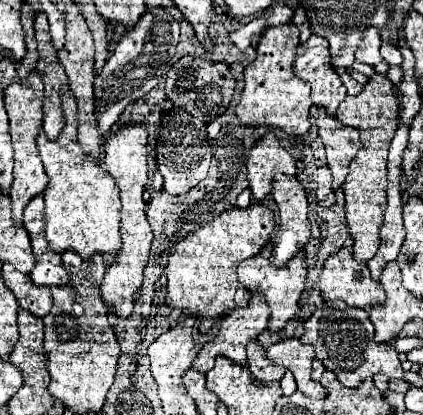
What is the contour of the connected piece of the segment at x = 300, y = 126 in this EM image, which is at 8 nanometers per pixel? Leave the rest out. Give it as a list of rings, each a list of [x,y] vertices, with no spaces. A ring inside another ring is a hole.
[[[282,24],[278,28],[268,28],[258,46],[256,60],[244,68],[244,90],[240,104],[236,106],[236,116],[244,126],[276,126],[290,136],[306,136],[308,134],[308,112],[310,112],[310,84],[296,78],[294,74],[294,58],[298,46],[298,28],[290,24]]]

